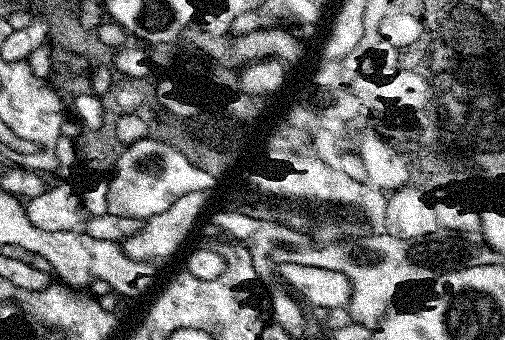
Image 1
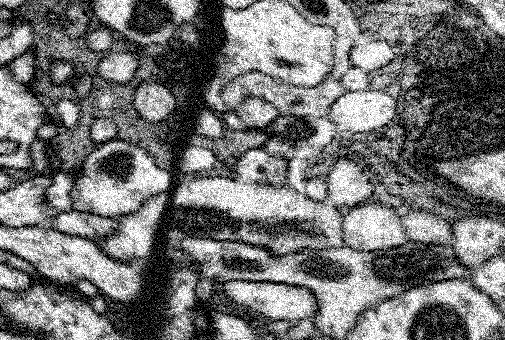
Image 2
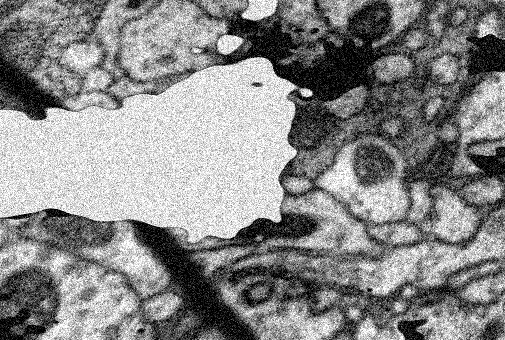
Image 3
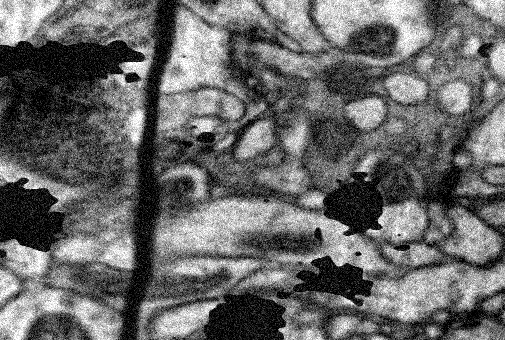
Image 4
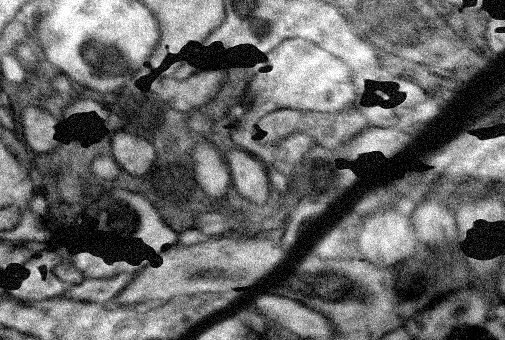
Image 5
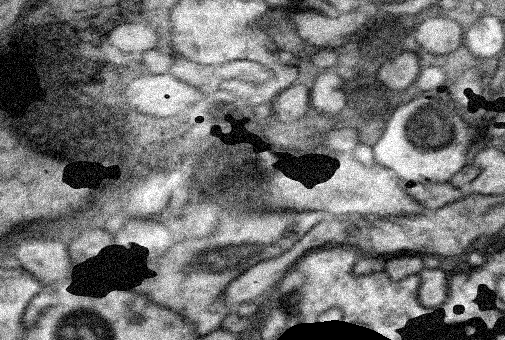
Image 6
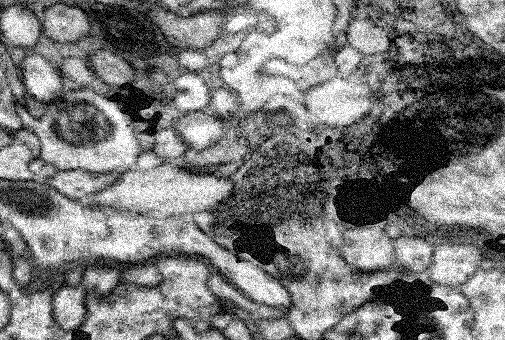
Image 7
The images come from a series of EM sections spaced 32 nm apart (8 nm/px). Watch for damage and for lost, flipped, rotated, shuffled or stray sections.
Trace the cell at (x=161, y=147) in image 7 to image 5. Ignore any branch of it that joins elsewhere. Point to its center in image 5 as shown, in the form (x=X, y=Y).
(x=212, y=225)

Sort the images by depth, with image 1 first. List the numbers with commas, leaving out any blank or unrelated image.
1, 2, 3, 4, 5, 6, 7

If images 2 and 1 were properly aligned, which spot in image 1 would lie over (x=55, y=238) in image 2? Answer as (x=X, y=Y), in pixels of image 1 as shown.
(x=86, y=242)

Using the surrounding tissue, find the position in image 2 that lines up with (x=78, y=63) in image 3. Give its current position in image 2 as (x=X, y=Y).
(x=372, y=60)

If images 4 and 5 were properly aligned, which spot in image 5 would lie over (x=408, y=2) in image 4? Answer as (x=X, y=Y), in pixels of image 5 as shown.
(x=62, y=18)

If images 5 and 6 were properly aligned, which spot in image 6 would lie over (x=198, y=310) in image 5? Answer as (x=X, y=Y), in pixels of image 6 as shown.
(x=358, y=230)

